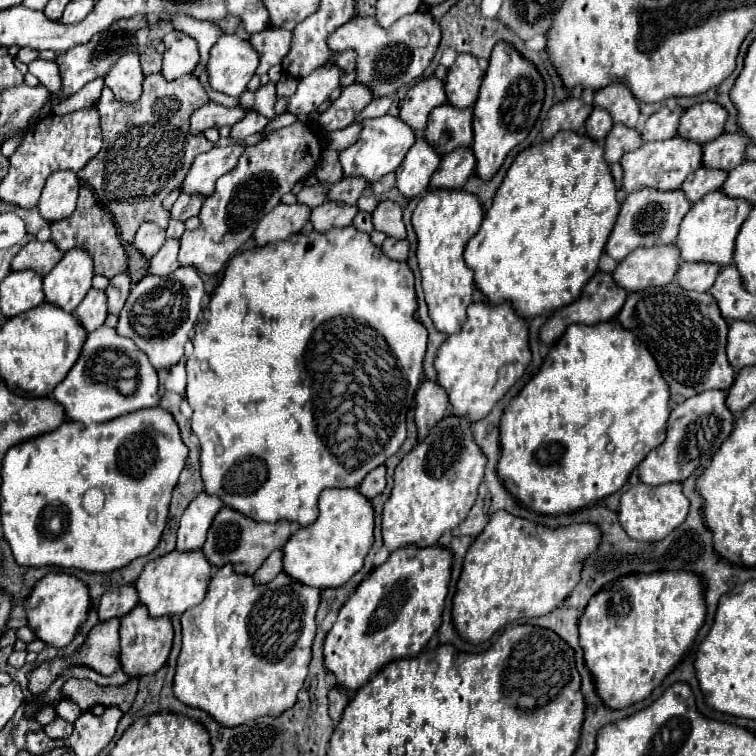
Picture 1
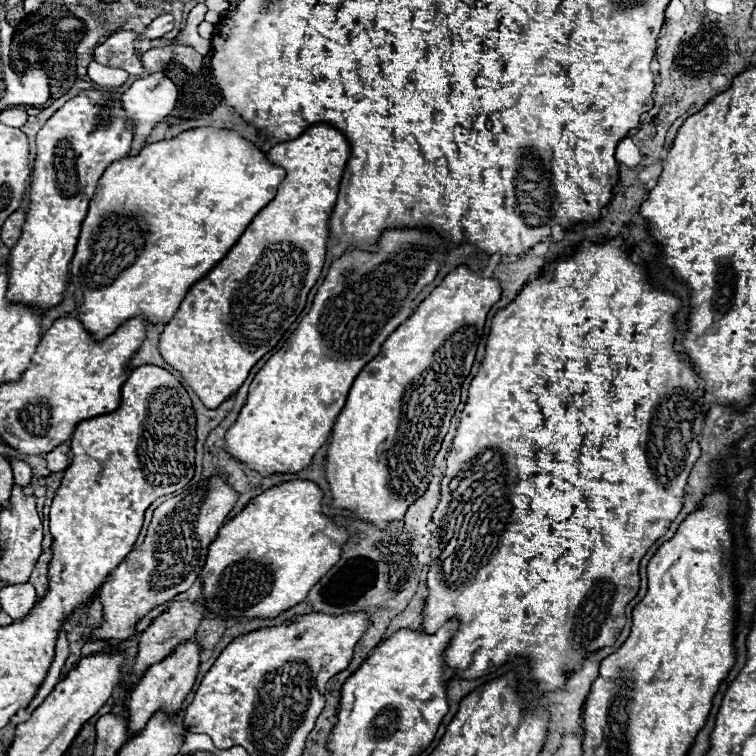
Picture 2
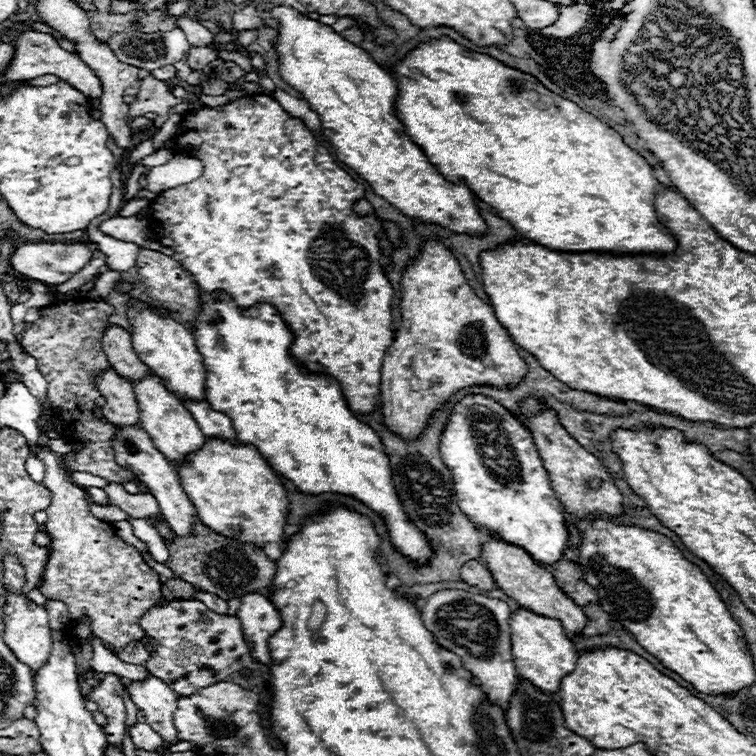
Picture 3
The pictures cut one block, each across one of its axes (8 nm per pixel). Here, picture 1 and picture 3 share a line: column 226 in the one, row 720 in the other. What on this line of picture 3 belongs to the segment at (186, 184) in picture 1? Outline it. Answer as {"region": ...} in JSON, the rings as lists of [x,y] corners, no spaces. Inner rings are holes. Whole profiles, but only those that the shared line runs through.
{"region":[[[148,674],[144,680],[128,680],[126,686],[132,702],[146,718],[146,724],[150,724],[150,728],[158,732],[164,742],[178,742],[172,722],[178,694],[152,674]]]}

